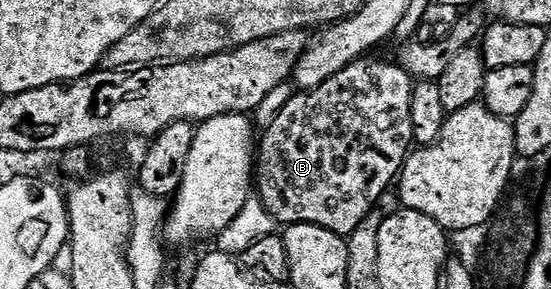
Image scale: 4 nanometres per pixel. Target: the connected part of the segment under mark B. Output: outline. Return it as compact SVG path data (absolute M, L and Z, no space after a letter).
M361 58L359 60L354 61L352 64L348 64L339 72L338 74L334 74L331 78L329 78L326 82L322 82L316 88L311 90L301 91L299 94L293 94L290 98L290 102L286 102L286 106L282 106L282 110L273 120L271 120L268 125L263 129L262 135L258 140L258 151L254 156L254 188L258 193L258 198L263 204L266 206L266 210L271 216L276 220L277 225L287 226L290 224L313 224L314 226L322 226L326 230L330 230L334 234L338 234L339 236L347 238L348 235L354 230L358 230L358 222L362 222L362 218L366 218L368 215L374 211L377 207L376 204L380 199L384 196L384 191L387 190L388 187L393 187L394 181L399 177L401 168L404 167L404 162L408 158L408 153L413 151L414 141L412 139L412 119L410 118L410 98L412 97L412 85L414 83L413 77L409 76L407 70L404 69L404 65L399 62L393 62L391 64L388 60L368 60L372 58Z

